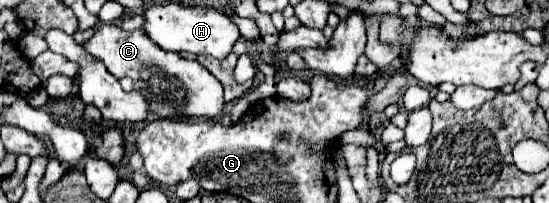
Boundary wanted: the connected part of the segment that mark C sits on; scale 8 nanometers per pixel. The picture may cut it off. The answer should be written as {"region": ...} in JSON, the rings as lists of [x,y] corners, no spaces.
{"region":[[[99,25],[97,33],[85,43],[85,51],[105,63],[107,71],[115,77],[131,77],[137,81],[137,89],[153,99],[151,111],[157,117],[177,119],[177,117],[205,117],[217,119],[223,113],[223,87],[221,83],[199,63],[179,57],[179,53],[163,51],[159,45],[151,43],[143,29],[125,31],[115,25]]]}

